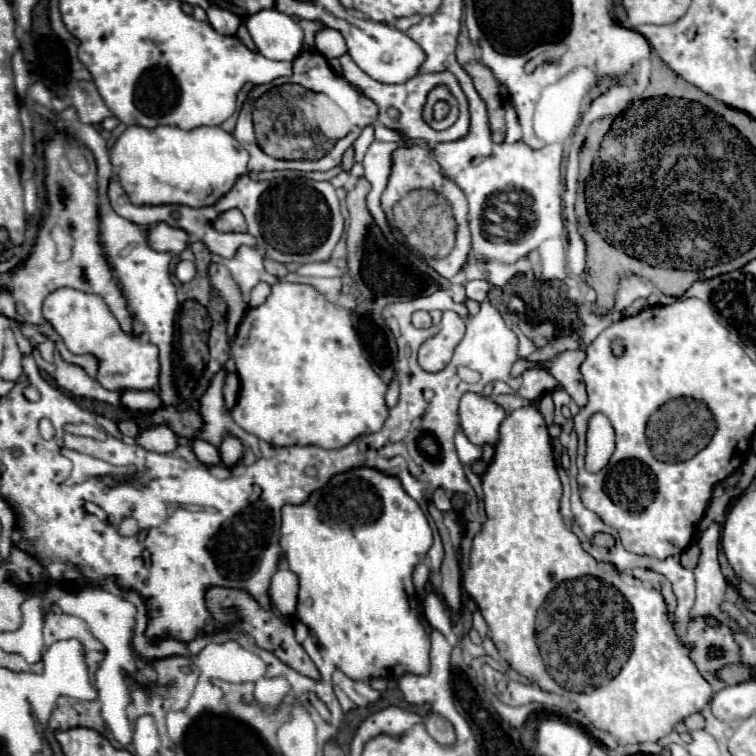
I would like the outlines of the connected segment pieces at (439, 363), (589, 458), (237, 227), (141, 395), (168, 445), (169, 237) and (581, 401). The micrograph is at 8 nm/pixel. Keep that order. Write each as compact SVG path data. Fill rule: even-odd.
M444 311L438 335L428 339L422 347L422 353L418 353L418 363L422 365L422 369L426 371L444 369L452 357L454 347L464 337L464 331L466 331L464 319L454 311Z
M596 413L590 418L586 441L586 469L598 473L614 451L614 429L606 416Z
M232 209L222 213L216 221L214 221L214 229L216 231L246 231L246 223L240 211Z
M124 391L122 405L128 411L154 411L162 407L162 401L154 391Z
M163 424L162 432L150 432L147 434L147 438L145 432L140 432L135 441L145 449L157 453L170 453L176 449L174 431L167 424Z
M158 223L148 231L148 243L156 251L168 251L168 253L180 253L188 247L188 233L178 227L170 227L166 223Z
M564 351L552 363L544 363L550 373L558 379L558 383L568 391L568 395L576 401L578 407L586 405L586 385L582 381L580 365L582 365L582 351Z

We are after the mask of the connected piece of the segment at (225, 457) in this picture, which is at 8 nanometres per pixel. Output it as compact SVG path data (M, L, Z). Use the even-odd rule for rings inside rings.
M226 435L226 437L222 439L218 451L220 451L222 463L228 465L228 467L232 467L232 465L236 465L236 463L240 461L240 457L242 457L242 443L240 443L240 439L236 439L236 437L232 437L232 435Z

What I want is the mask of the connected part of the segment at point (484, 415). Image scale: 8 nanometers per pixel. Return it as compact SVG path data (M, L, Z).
M464 393L460 399L460 425L464 425L462 431L474 445L494 445L504 417L506 411L490 397L480 393Z

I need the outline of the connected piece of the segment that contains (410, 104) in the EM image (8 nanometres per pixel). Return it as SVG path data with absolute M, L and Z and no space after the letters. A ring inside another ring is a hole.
M344 53L340 57L340 63L342 63L342 71L344 71L344 79L354 85L364 97L370 97L376 105L378 105L378 121L392 129L392 131L398 131L402 133L404 137L408 139L420 139L420 141L426 141L430 145L436 145L436 143L442 143L442 141L458 141L462 137L466 137L466 133L470 131L470 113L468 113L468 101L466 101L466 95L462 93L462 87L458 85L458 79L452 75L452 73L418 73L416 77L408 79L406 83L402 85L384 85L384 83L378 83L374 81L372 77L368 77L354 61L348 53ZM438 83L446 83L450 87L450 91L456 95L458 103L460 103L460 115L458 115L458 121L450 127L450 129L444 129L444 131L434 131L432 127L428 127L424 121L422 121L422 105L426 101L426 93L430 91L430 87L438 85Z

